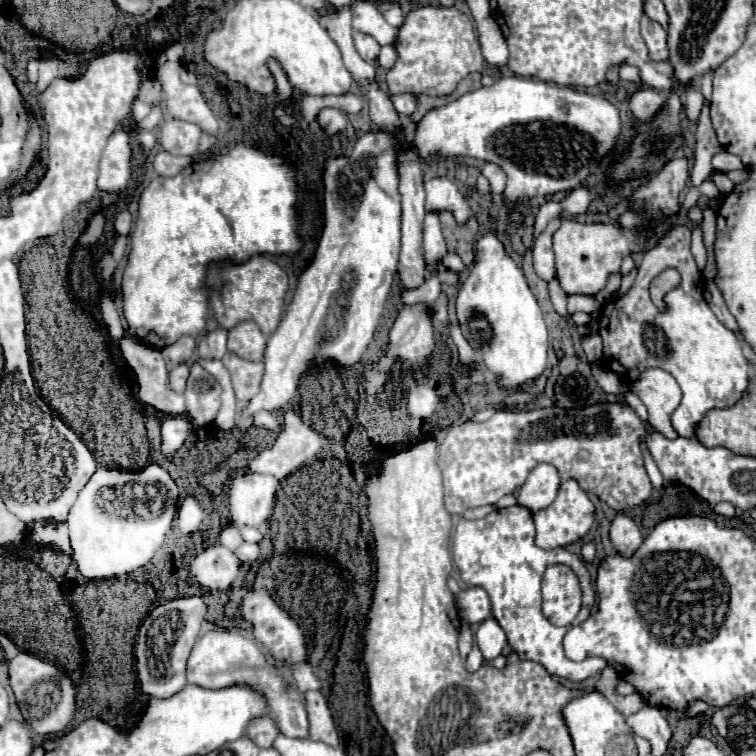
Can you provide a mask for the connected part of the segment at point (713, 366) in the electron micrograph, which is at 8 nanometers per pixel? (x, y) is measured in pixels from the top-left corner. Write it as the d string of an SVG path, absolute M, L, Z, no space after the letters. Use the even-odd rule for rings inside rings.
M685 226L673 228L659 244L645 252L633 288L625 298L617 298L601 308L599 334L603 338L603 360L617 374L631 370L663 368L683 390L683 400L671 416L671 424L679 436L695 438L695 428L713 408L729 408L739 402L749 386L749 362L743 356L741 344L733 330L725 328L703 298L701 272L695 266L691 246L691 230ZM665 268L675 268L681 274L681 288L665 296L669 310L661 314L649 298L651 280Z

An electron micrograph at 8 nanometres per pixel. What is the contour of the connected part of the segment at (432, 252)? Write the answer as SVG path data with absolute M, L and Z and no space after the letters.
M427 212L423 218L423 258L425 264L439 264L441 258L447 254L445 238L439 226L439 214Z

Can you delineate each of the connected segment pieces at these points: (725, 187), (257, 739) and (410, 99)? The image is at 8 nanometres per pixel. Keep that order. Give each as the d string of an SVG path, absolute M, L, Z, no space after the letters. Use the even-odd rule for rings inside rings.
M715 172L715 174L711 176L711 180L715 182L715 186L719 188L721 194L729 194L729 192L733 190L733 182L731 182L723 172Z
M263 714L259 718L253 718L247 726L247 736L253 740L259 748L271 748L275 736L277 736L277 724L273 724L273 718Z
M399 94L399 96L391 96L393 100L393 106L399 114L413 114L415 108L417 108L417 100L413 94Z

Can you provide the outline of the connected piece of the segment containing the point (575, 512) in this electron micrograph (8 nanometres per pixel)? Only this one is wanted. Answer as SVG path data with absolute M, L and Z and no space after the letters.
M571 478L561 484L557 500L551 506L535 512L533 518L535 518L535 526L537 526L535 544L539 548L559 548L559 546L573 544L575 540L583 538L591 530L591 526L595 522L595 506L589 500L589 496L579 488L577 480Z

